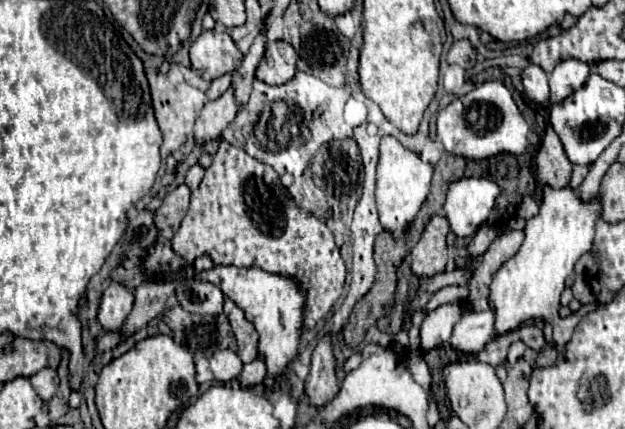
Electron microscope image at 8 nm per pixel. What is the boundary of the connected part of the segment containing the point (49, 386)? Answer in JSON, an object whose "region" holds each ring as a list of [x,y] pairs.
{"region":[[[42,368],[34,376],[30,376],[30,384],[42,400],[50,400],[58,388],[58,374],[54,368]]]}

